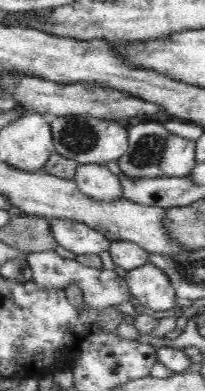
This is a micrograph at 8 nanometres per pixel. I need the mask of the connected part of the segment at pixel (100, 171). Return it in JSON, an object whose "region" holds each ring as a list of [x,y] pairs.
{"region":[[[79,165],[73,179],[84,194],[101,202],[124,200],[120,178],[112,174],[106,165]]]}

